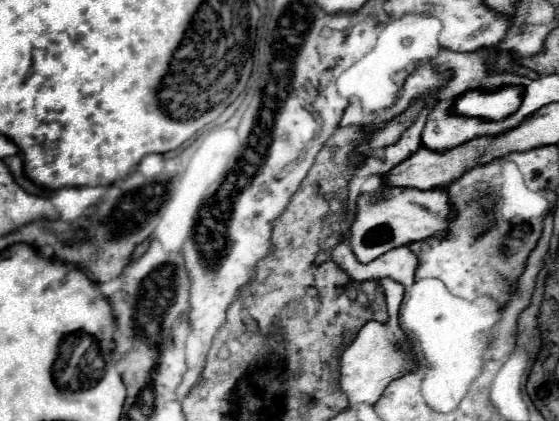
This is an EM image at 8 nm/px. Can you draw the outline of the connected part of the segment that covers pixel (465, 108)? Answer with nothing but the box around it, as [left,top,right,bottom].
[455,86,523,120]

